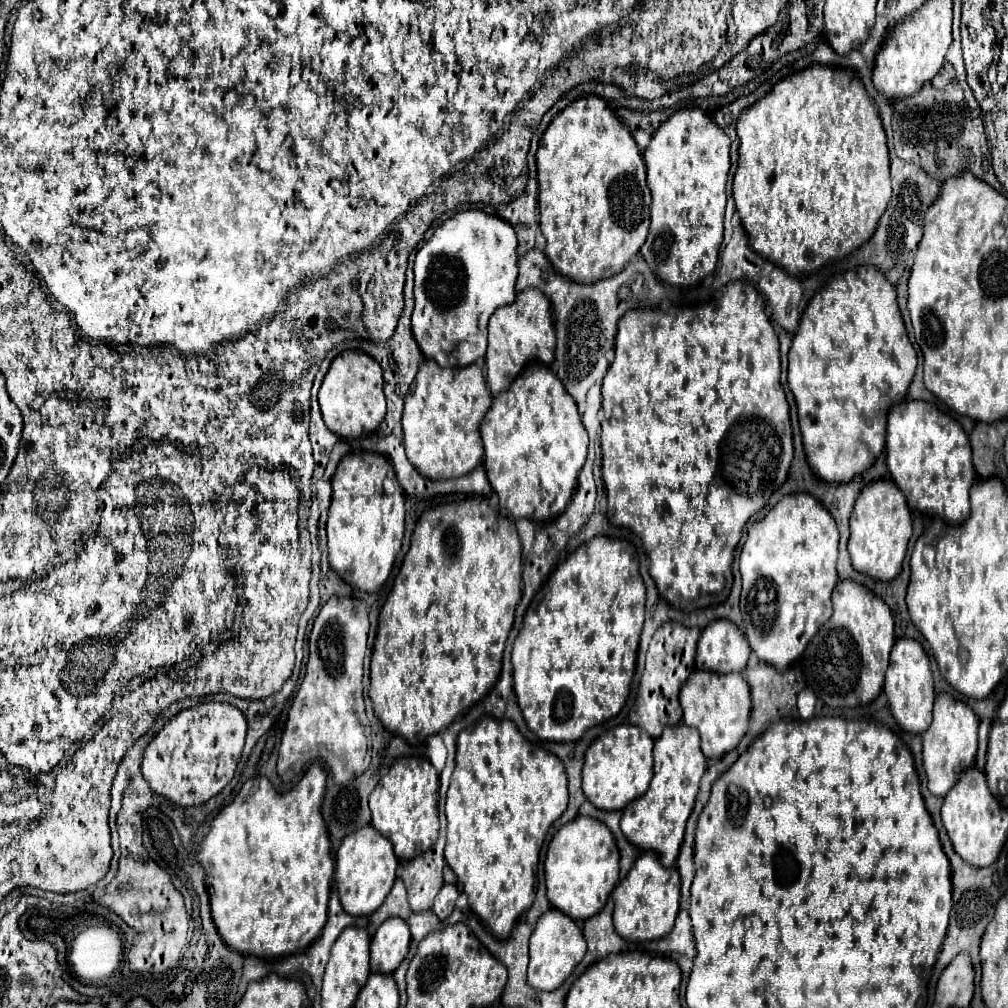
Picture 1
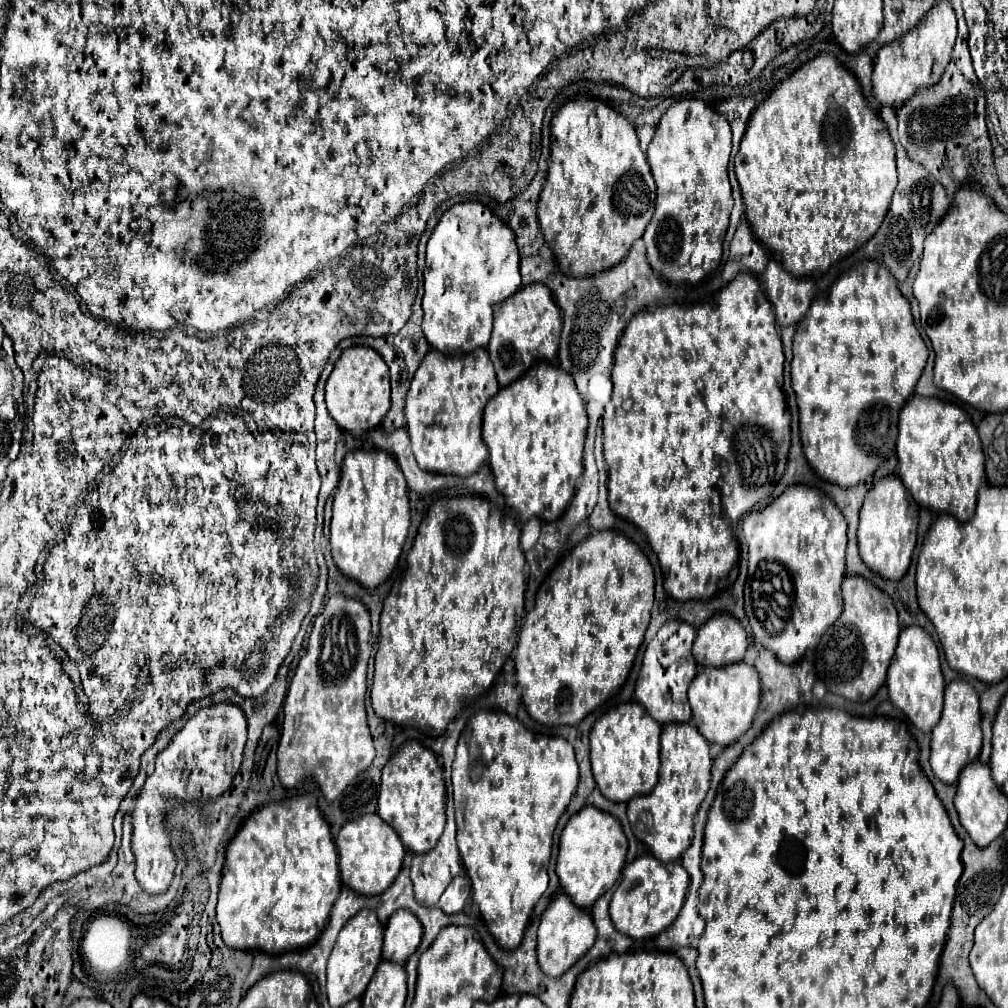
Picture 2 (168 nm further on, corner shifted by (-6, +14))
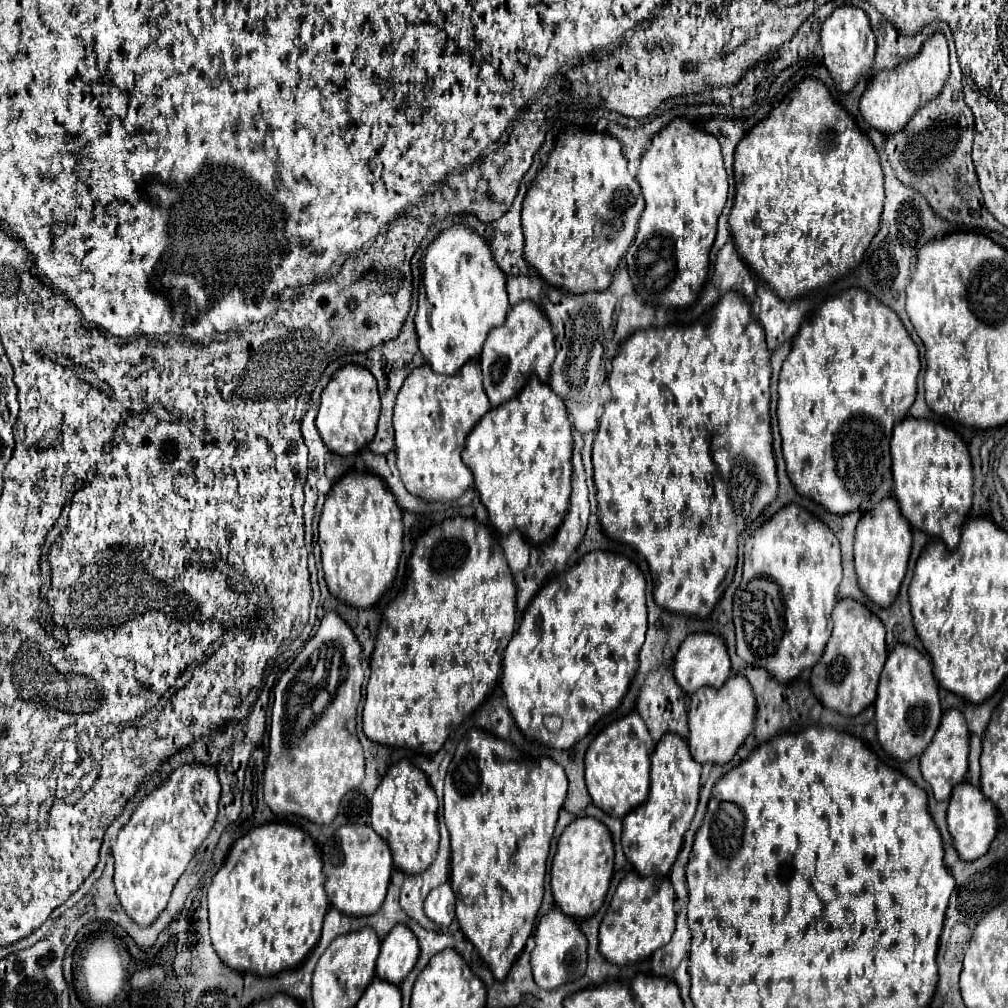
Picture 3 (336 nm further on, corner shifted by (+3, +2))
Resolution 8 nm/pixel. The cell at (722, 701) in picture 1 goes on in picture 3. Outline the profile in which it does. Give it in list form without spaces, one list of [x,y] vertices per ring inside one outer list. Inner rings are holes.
[[[731,676],[721,688],[703,686],[691,696],[689,704],[689,748],[695,762],[725,764],[737,748],[753,732],[755,726],[755,696],[745,676]]]

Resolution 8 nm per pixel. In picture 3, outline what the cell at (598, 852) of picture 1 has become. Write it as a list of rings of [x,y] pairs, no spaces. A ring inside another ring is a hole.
[[[575,818],[561,834],[551,864],[551,890],[555,904],[571,918],[591,918],[603,904],[613,874],[613,840],[607,826],[595,818]]]

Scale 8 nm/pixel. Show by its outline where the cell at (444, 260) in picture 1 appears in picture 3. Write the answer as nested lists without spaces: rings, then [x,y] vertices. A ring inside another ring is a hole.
[[[459,224],[459,226],[451,226],[451,228],[443,230],[425,250],[425,254],[423,254],[423,286],[425,286],[425,296],[421,296],[417,316],[415,316],[419,350],[435,372],[453,374],[465,362],[477,360],[489,330],[505,322],[505,316],[509,312],[505,274],[493,260],[491,250],[485,244],[485,240],[471,228]]]

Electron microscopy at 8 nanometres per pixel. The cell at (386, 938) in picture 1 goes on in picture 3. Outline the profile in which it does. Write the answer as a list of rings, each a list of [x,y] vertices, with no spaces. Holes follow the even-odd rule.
[[[399,924],[381,942],[381,954],[377,958],[377,976],[391,984],[401,984],[419,958],[419,942],[413,932]]]

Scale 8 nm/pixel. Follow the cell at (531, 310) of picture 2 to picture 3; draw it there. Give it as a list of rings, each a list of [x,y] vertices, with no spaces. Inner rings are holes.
[[[521,302],[513,306],[507,314],[507,320],[489,332],[481,352],[483,386],[491,406],[501,406],[503,402],[515,398],[531,376],[537,376],[541,382],[547,382],[553,360],[555,338],[545,314],[533,302]]]

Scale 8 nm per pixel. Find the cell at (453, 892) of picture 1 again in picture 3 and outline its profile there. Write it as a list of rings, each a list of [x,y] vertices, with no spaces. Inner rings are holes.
[[[449,884],[433,888],[423,902],[425,916],[437,926],[447,928],[455,920],[455,894]]]

